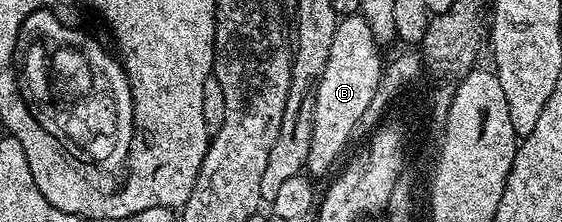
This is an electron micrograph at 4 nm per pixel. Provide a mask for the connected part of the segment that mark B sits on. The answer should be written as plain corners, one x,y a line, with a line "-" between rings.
340,16
337,31
333,31
333,48
329,50
329,63
325,63
325,71
315,87
313,135
309,139
306,167
306,172
312,178
323,177
331,168
330,173
336,168
335,160
342,155
351,132
366,115
371,101
376,100
375,92
385,64
385,57
379,52
381,46
373,39
373,31
369,31
369,23
365,23
363,17

